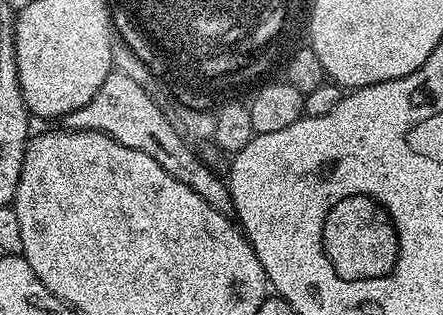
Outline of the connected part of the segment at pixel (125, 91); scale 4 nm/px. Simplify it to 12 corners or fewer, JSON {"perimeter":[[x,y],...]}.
{"perimeter":[[111,71],[65,128],[152,155],[227,215],[229,184],[172,129],[146,85]]}

